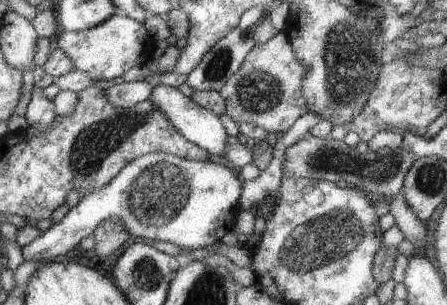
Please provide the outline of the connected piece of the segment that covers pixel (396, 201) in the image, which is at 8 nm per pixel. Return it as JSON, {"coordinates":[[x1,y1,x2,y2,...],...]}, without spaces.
{"coordinates":[[404,192,397,193,392,198,390,209,395,218,395,223,403,231,403,235,405,235,405,241,412,243,413,247,418,250,417,256,429,259,425,252,429,251,425,249,426,245,428,245,427,241,429,241,429,238,427,240,427,223,419,219,415,215,415,211,407,205]]}

